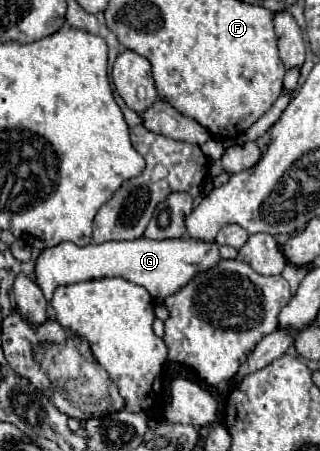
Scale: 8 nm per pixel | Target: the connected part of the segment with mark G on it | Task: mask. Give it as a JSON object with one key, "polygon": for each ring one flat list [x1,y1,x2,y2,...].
{"polygon":[[177,238,177,240,129,240,129,242,103,242,103,244,89,244,89,246,75,246,71,242,57,244,45,252,35,262,35,280,41,286,45,298,51,302,51,296,57,286,61,284,75,284,81,280,105,278,105,276,121,276,133,284,147,288,157,304,171,294,177,294,191,278,199,276,201,272,211,270,221,262,219,244,217,242,203,242,195,238]]}

